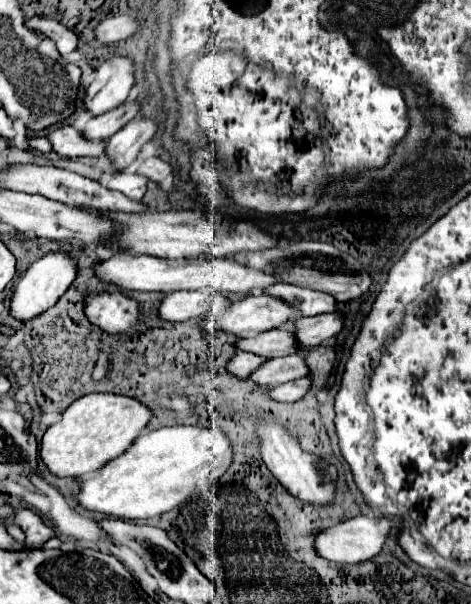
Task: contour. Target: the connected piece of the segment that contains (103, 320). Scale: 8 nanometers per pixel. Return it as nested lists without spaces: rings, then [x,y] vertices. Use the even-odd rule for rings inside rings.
[[[121,290],[91,292],[85,298],[85,316],[109,334],[127,334],[141,318],[141,304]]]

